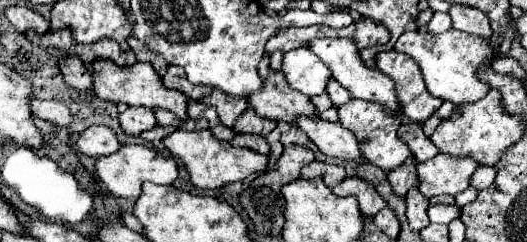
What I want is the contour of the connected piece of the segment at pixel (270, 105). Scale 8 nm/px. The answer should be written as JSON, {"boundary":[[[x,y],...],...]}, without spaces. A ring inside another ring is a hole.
{"boundary":[[[269,69],[269,75],[263,79],[263,87],[251,93],[247,101],[261,117],[269,117],[275,121],[293,123],[299,115],[317,117],[309,97],[291,89],[283,73],[273,69]]]}

